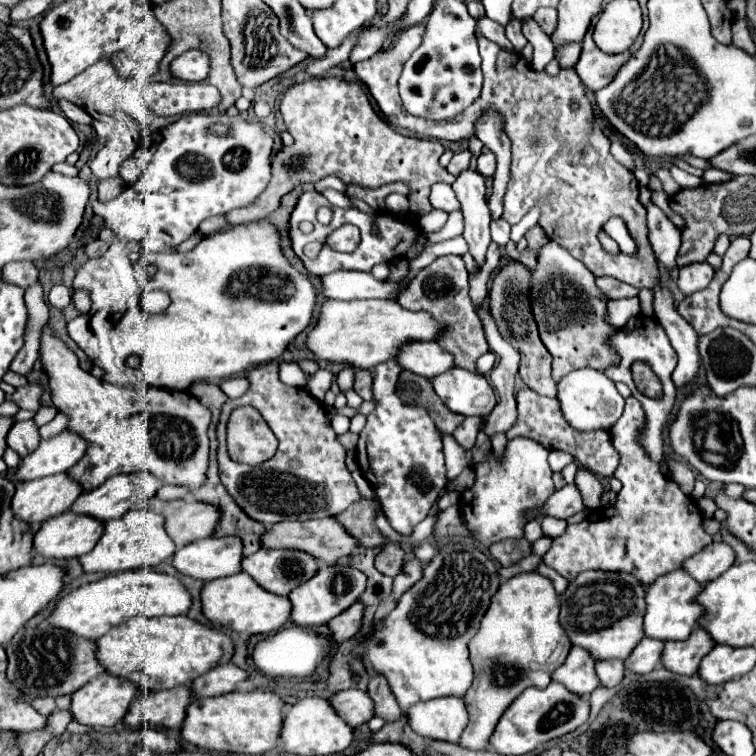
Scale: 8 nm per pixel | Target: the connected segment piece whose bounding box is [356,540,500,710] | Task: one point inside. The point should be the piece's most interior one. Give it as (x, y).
(422, 647)

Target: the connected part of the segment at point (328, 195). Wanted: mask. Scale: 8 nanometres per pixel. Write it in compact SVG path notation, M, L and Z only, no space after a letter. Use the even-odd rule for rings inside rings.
M326 188L326 190L322 190L320 194L322 194L330 204L334 204L334 206L352 206L346 194L340 194L340 192L332 190L332 188Z

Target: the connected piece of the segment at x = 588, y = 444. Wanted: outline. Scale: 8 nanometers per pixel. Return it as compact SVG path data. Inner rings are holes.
M524 388L516 394L516 402L518 402L518 420L516 424L506 432L508 440L512 438L530 438L538 444L542 444L548 450L564 450L568 454L572 454L586 470L598 474L598 476L612 476L614 470L618 468L618 452L612 446L612 438L610 432L606 430L594 430L594 432L580 432L576 428L572 428L566 420L564 414L560 410L560 404L556 398L546 398L540 396L536 392L532 392L530 388Z

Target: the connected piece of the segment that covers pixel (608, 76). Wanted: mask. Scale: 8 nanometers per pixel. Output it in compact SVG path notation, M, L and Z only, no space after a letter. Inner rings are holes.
M592 26L584 38L582 44L582 54L574 66L574 70L578 72L580 80L590 88L590 90L600 90L606 84L610 84L614 80L614 76L618 74L618 70L628 62L628 58L632 56L632 50L636 52L642 44L642 38L638 38L634 42L634 46L622 54L606 54L602 52L594 40L592 40Z

